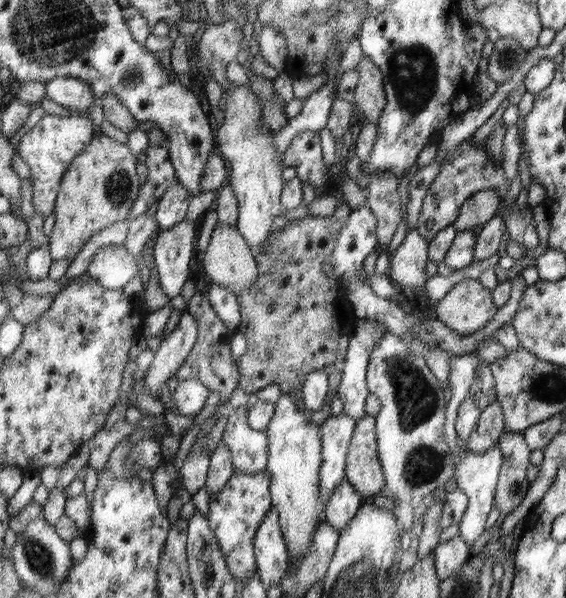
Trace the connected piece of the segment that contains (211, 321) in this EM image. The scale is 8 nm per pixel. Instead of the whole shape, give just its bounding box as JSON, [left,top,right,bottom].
[175,293,240,405]

